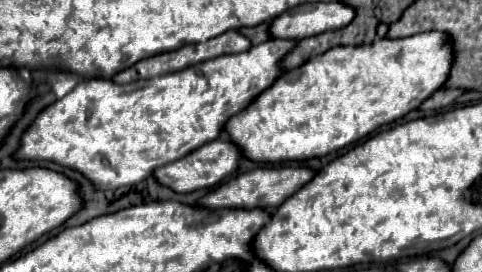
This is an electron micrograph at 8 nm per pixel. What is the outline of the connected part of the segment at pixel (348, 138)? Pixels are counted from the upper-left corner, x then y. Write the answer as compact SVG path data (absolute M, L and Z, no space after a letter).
M439 31L405 39L375 39L371 45L361 47L333 47L301 67L285 71L269 89L265 89L265 93L259 93L249 107L233 115L229 123L223 125L223 131L229 135L229 141L237 145L241 155L255 163L285 163L323 157L365 139L377 127L417 109L449 77L449 59L449 37Z

